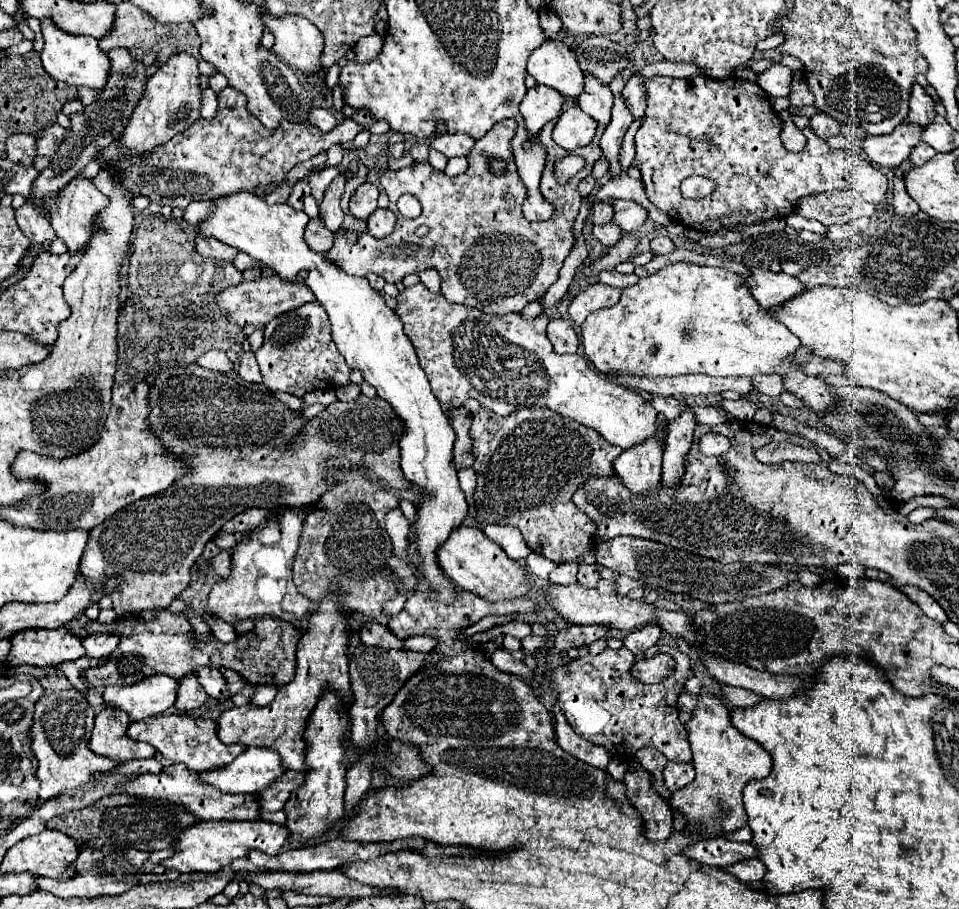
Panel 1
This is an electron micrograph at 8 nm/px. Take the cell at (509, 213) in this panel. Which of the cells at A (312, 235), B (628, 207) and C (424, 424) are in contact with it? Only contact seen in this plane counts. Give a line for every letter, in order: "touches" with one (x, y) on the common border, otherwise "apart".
A: touches (332, 244)
B: apart
C: touches (341, 268)

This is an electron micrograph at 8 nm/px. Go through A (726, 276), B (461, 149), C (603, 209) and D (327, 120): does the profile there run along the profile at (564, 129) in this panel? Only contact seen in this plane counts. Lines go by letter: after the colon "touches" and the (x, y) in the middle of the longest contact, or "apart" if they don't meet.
A: apart
B: apart
C: apart
D: apart

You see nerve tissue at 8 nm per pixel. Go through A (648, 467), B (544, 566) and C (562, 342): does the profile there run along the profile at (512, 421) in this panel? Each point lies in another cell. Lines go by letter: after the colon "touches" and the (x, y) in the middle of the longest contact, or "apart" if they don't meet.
A: touches (614, 461)
B: touches (544, 556)
C: apart

